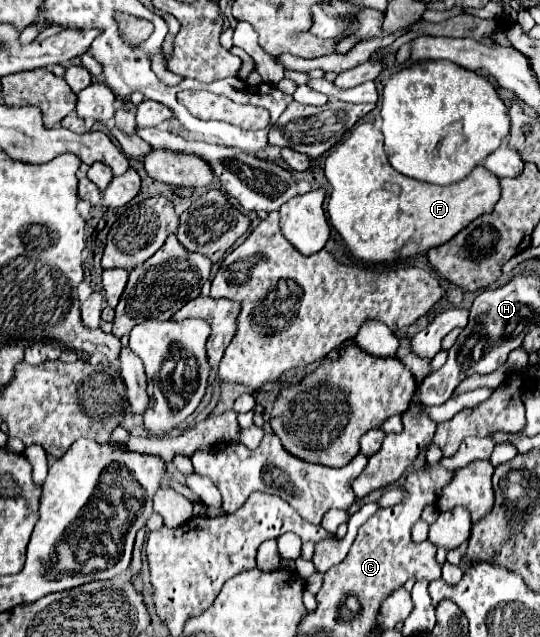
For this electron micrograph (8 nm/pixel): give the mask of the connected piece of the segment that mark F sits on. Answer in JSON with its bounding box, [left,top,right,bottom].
[325,124,501,262]

